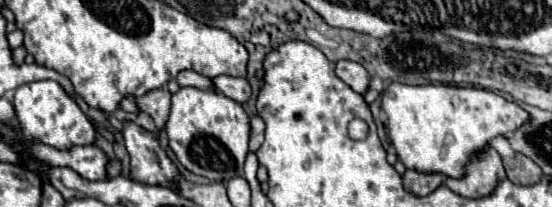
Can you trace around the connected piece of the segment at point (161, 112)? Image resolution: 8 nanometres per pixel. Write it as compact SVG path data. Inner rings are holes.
M167 89L149 91L147 95L135 99L135 103L139 105L141 111L145 111L153 117L157 131L165 129L165 119L169 117L169 103L171 103L171 93Z

